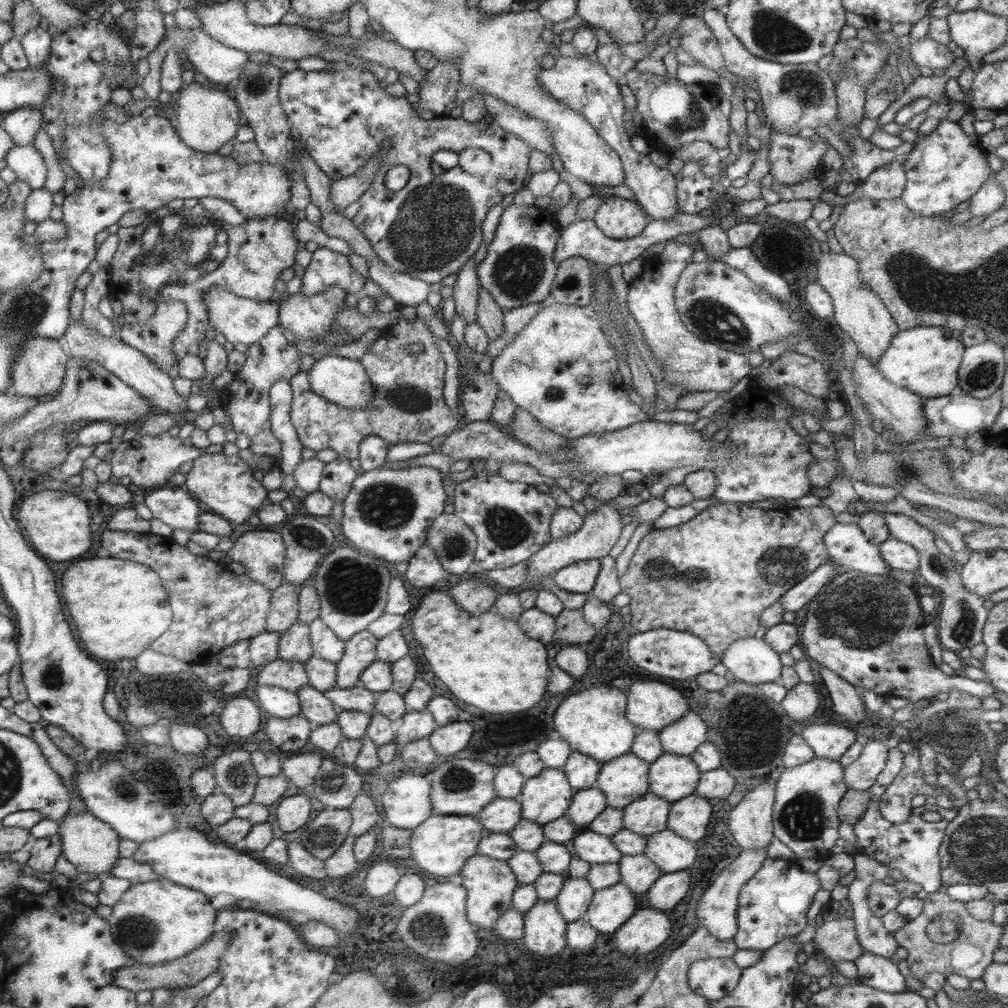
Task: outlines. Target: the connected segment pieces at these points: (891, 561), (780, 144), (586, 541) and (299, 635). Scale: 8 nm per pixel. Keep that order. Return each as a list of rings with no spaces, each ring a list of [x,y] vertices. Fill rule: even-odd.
[[[891,536],[878,544],[881,558],[890,568],[907,570],[916,573],[918,570],[918,552],[909,543]]]
[[[768,130],[767,138],[769,180],[790,185],[801,182],[809,172],[819,176],[823,169],[821,158],[829,145],[823,137],[804,139],[797,134]]]
[[[612,500],[603,501],[602,504],[595,508],[594,511],[587,512],[582,518],[582,525],[575,533],[558,538],[551,539],[547,544],[543,545],[528,560],[528,576],[526,576],[526,584],[528,587],[538,587],[539,580],[543,580],[545,575],[552,575],[559,568],[566,567],[567,564],[573,564],[578,560],[600,559],[609,554],[609,550],[613,548],[613,544],[619,540],[621,528],[626,523],[626,519],[619,514],[619,510],[615,508]]]
[[[295,622],[278,641],[278,658],[291,662],[305,662],[312,654],[308,624]]]

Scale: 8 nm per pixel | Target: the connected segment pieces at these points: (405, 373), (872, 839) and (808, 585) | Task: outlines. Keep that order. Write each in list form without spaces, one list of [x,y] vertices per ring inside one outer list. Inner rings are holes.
[[[418,317],[412,323],[400,320],[391,336],[375,339],[359,360],[375,395],[368,406],[357,411],[326,402],[315,395],[302,379],[294,379],[290,383],[290,420],[302,446],[315,452],[331,448],[338,455],[353,459],[358,456],[361,439],[368,435],[379,436],[388,444],[427,443],[431,438],[451,433],[462,421],[466,422],[462,413],[457,420],[442,398],[445,362],[435,339],[429,327]],[[406,344],[421,344],[423,350],[405,352]]]
[[[897,747],[888,749],[886,761],[881,772],[876,776],[874,783],[868,788],[870,799],[867,808],[853,824],[853,835],[857,843],[857,852],[865,854],[888,869],[895,869],[901,873],[903,880],[917,884],[926,893],[933,893],[941,884],[938,850],[943,840],[946,821],[956,815],[956,809],[941,808],[937,805],[922,805],[912,808],[910,815],[899,824],[891,824],[885,820],[878,811],[878,800],[888,784],[897,776],[902,767],[901,753]],[[925,810],[933,810],[940,814],[942,819],[937,822],[927,822],[921,819]]]
[[[827,560],[810,572],[801,582],[786,590],[779,602],[783,605],[784,612],[796,612],[807,604],[819,592],[819,589],[837,575],[837,566]]]

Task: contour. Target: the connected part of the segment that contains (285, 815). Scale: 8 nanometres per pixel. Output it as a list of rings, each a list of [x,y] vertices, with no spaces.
[[[307,791],[279,800],[276,808],[277,826],[283,832],[297,830],[309,820],[309,796]]]

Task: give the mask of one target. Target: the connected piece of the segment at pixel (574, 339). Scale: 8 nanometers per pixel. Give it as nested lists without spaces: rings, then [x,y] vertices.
[[[550,300],[495,356],[489,374],[516,407],[531,414],[543,427],[567,439],[617,432],[629,424],[644,422],[642,408],[627,399],[614,350],[599,327],[600,321],[591,304],[579,307]]]

